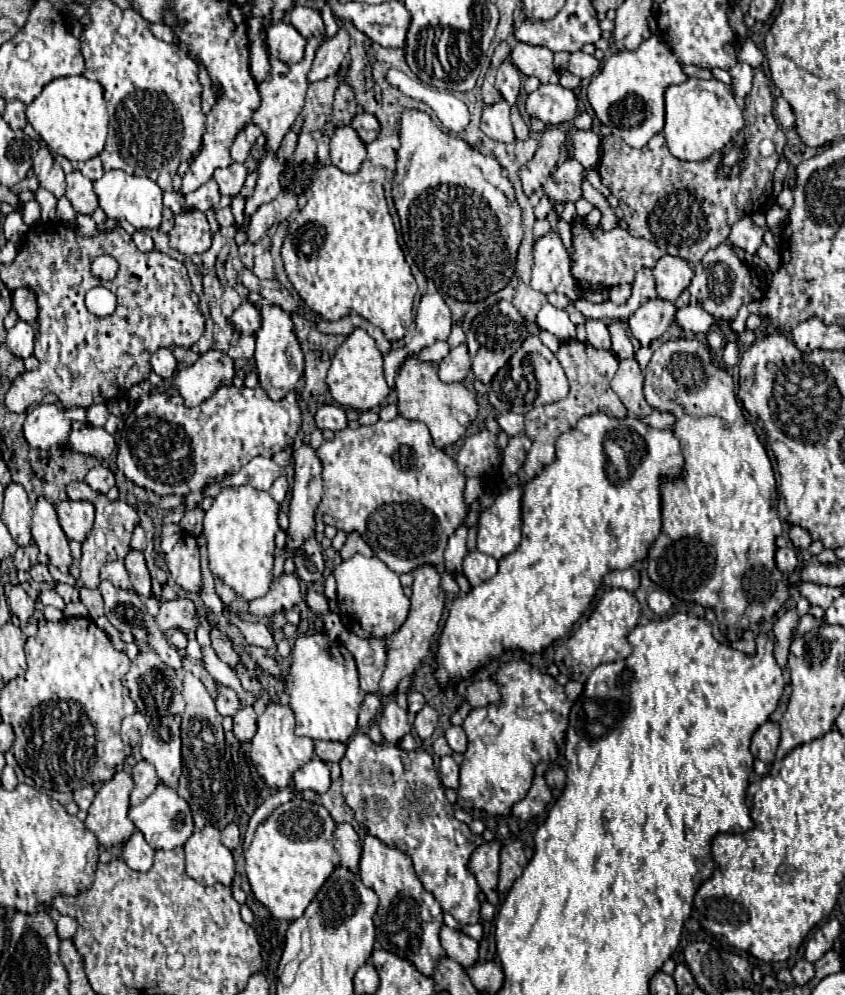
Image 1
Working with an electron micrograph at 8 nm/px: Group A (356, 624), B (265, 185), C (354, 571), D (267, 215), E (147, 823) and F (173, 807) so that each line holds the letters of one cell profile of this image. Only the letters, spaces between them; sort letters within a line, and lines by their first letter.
A C
B
D
E F

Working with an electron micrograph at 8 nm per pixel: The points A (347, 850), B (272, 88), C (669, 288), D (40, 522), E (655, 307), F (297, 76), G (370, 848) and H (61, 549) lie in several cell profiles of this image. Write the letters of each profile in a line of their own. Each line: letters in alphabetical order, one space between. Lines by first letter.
A
B F
C
D H
E
G

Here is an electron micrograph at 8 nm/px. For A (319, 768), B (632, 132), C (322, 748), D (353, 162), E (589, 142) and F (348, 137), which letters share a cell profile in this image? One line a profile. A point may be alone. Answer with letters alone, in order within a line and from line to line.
A
B
C
D F
E

